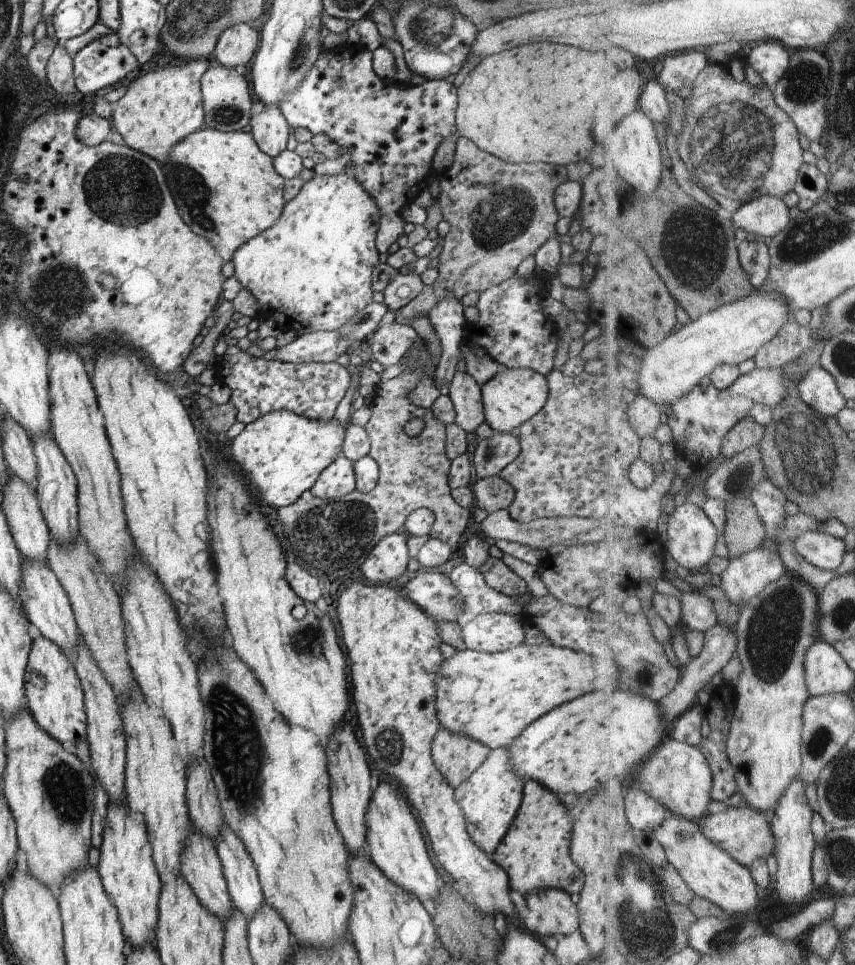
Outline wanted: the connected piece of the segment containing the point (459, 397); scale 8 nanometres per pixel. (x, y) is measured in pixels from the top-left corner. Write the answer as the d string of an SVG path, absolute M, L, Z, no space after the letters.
M455 372L448 395L455 408L455 422L470 434L485 422L481 385L468 372Z

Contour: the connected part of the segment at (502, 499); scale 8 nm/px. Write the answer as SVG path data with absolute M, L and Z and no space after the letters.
M500 475L478 479L472 488L475 507L484 508L488 513L508 509L514 502L515 488Z

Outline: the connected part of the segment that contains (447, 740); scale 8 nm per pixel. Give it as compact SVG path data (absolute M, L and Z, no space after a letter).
M442 727L434 736L431 755L434 766L455 789L482 764L490 748L466 734L454 734Z

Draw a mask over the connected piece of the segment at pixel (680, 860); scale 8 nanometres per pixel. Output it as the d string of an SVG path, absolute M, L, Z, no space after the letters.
M675 814L668 818L655 834L664 846L668 860L678 867L698 895L718 902L732 914L754 912L760 904L760 884L753 870L734 858L734 855L718 842L714 842L706 834L704 827L703 822L694 822L688 820L688 817Z

